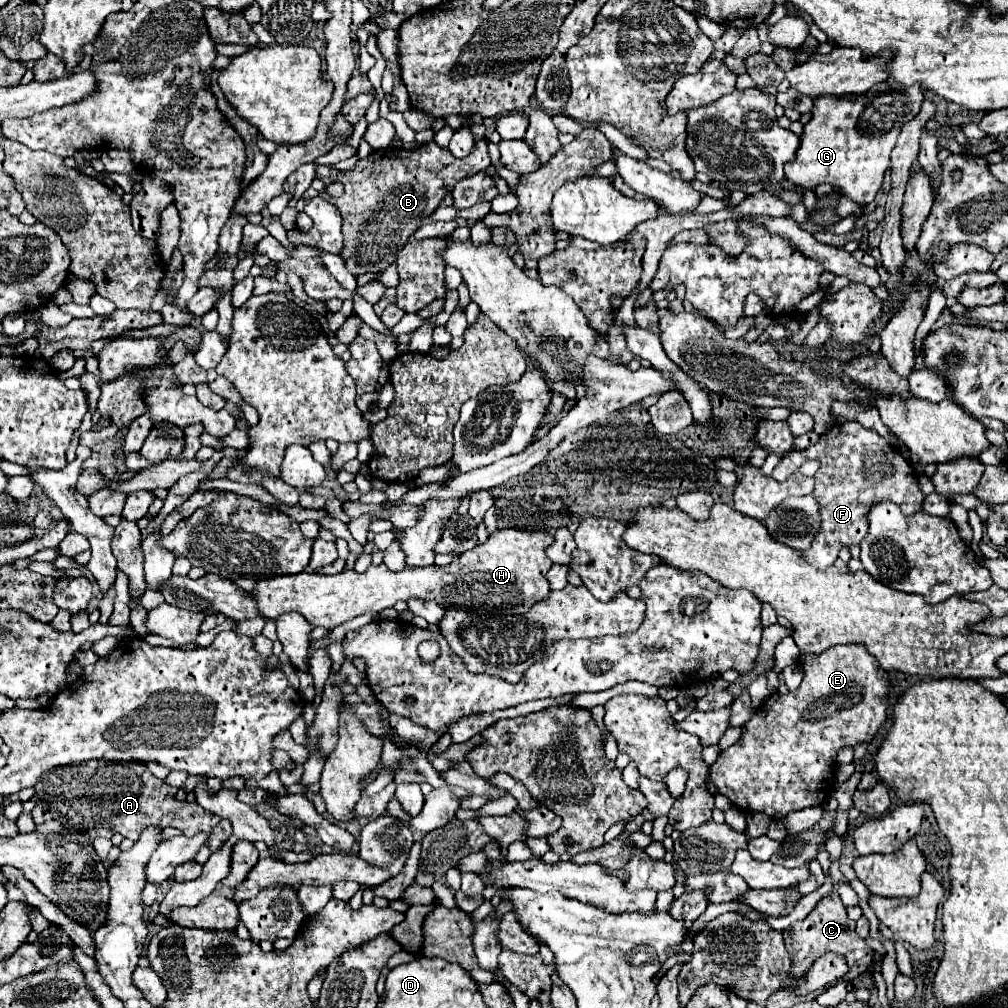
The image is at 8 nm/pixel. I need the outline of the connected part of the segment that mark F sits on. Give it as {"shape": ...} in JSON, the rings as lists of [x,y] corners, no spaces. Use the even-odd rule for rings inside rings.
{"shape":[[[858,421],[836,423],[830,427],[830,431],[820,435],[818,441],[810,447],[790,451],[774,467],[772,479],[788,479],[792,473],[800,469],[804,461],[810,459],[820,463],[820,469],[814,475],[816,485],[812,497],[818,501],[822,517],[822,525],[816,533],[816,539],[812,541],[812,547],[802,551],[804,559],[812,567],[828,569],[838,559],[842,547],[862,543],[864,535],[868,533],[868,511],[874,503],[888,499],[896,503],[904,515],[912,515],[922,509],[924,493],[918,487],[918,473],[882,435],[876,433],[876,429],[866,429]]]}

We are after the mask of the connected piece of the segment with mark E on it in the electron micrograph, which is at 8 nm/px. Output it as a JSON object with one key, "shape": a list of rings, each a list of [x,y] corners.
{"shape":[[[836,645],[818,655],[802,653],[800,665],[804,671],[800,687],[788,693],[774,691],[744,725],[742,737],[710,765],[710,781],[718,793],[742,811],[758,811],[772,819],[782,819],[792,809],[820,805],[832,793],[836,751],[842,745],[856,747],[862,741],[872,741],[874,733],[886,721],[888,675],[862,645]]]}

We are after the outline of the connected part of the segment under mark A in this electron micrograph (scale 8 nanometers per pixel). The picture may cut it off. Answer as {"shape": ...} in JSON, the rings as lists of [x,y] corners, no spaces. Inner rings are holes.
{"shape":[[[88,761],[80,765],[56,767],[54,771],[44,773],[34,789],[36,799],[44,805],[46,819],[62,821],[64,827],[74,829],[74,833],[84,831],[90,841],[96,837],[112,839],[116,833],[136,841],[146,827],[176,827],[184,835],[194,835],[196,831],[212,831],[218,825],[218,815],[204,811],[196,801],[178,801],[178,787],[172,787],[148,773],[148,767],[140,761]]]}

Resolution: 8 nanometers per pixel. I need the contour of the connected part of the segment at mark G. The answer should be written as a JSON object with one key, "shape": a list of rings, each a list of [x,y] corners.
{"shape":[[[894,79],[874,85],[856,101],[834,95],[818,97],[812,107],[812,119],[804,125],[796,159],[784,167],[786,179],[798,189],[816,189],[822,183],[830,183],[860,207],[872,203],[890,165],[896,135],[920,111],[922,101],[920,85],[904,87]]]}

